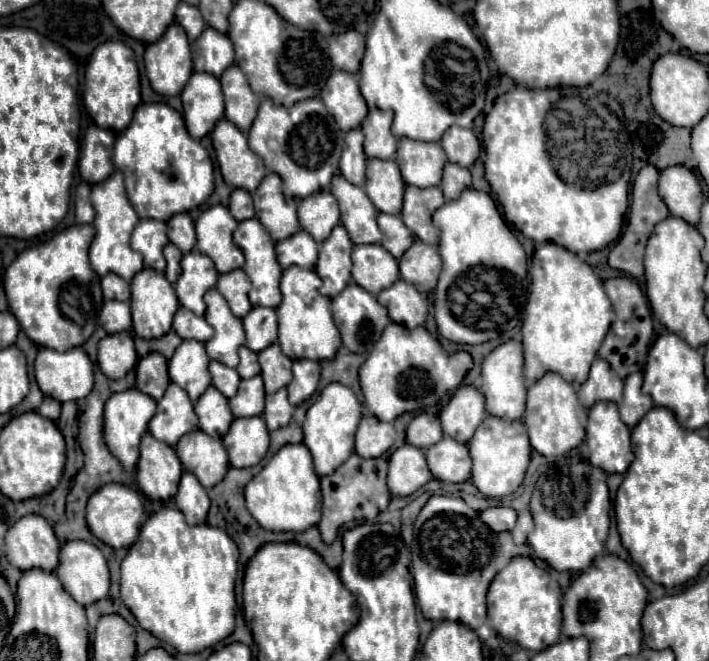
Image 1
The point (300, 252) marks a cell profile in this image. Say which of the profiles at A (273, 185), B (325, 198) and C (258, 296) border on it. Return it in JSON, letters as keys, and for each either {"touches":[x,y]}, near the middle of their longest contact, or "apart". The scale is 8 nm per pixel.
{"A":{"touches":[288,236]},"B":{"touches":[310,235]},"C":{"touches":[276,257]}}

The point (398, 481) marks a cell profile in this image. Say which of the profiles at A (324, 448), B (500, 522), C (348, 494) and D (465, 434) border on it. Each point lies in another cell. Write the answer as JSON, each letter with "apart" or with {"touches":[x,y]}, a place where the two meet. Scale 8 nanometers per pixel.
{"A":"apart","B":"apart","C":{"touches":[386,476]},"D":"apart"}

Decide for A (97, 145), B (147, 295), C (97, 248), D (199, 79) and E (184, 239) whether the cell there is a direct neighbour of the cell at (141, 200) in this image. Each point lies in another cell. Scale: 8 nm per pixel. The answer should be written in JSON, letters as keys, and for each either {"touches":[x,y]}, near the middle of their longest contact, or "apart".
{"A":{"touches":[111,153]},"B":"apart","C":{"touches":[127,194]},"D":{"touches":[187,128]},"E":{"touches":[176,215]}}

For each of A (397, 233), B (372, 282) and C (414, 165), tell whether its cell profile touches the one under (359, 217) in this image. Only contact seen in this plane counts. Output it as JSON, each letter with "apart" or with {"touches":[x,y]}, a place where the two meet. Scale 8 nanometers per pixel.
{"A":{"touches":[379,228]},"B":{"touches":[367,243]},"C":"apart"}

